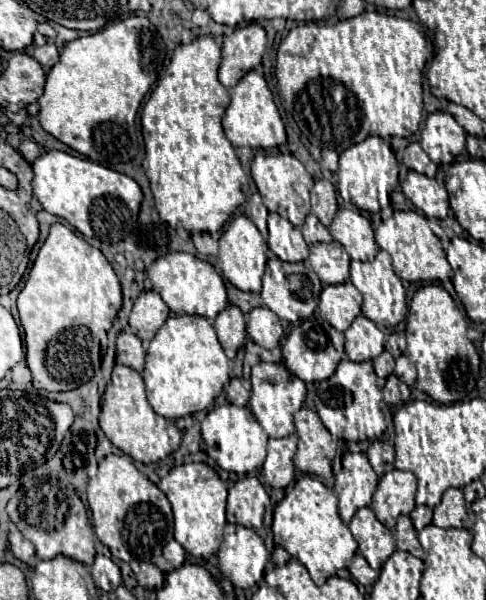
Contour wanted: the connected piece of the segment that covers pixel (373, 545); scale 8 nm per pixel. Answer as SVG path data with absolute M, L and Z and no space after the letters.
M361 508L349 522L349 530L359 544L359 552L365 556L373 570L381 570L383 562L395 552L395 538L387 530L371 508Z

